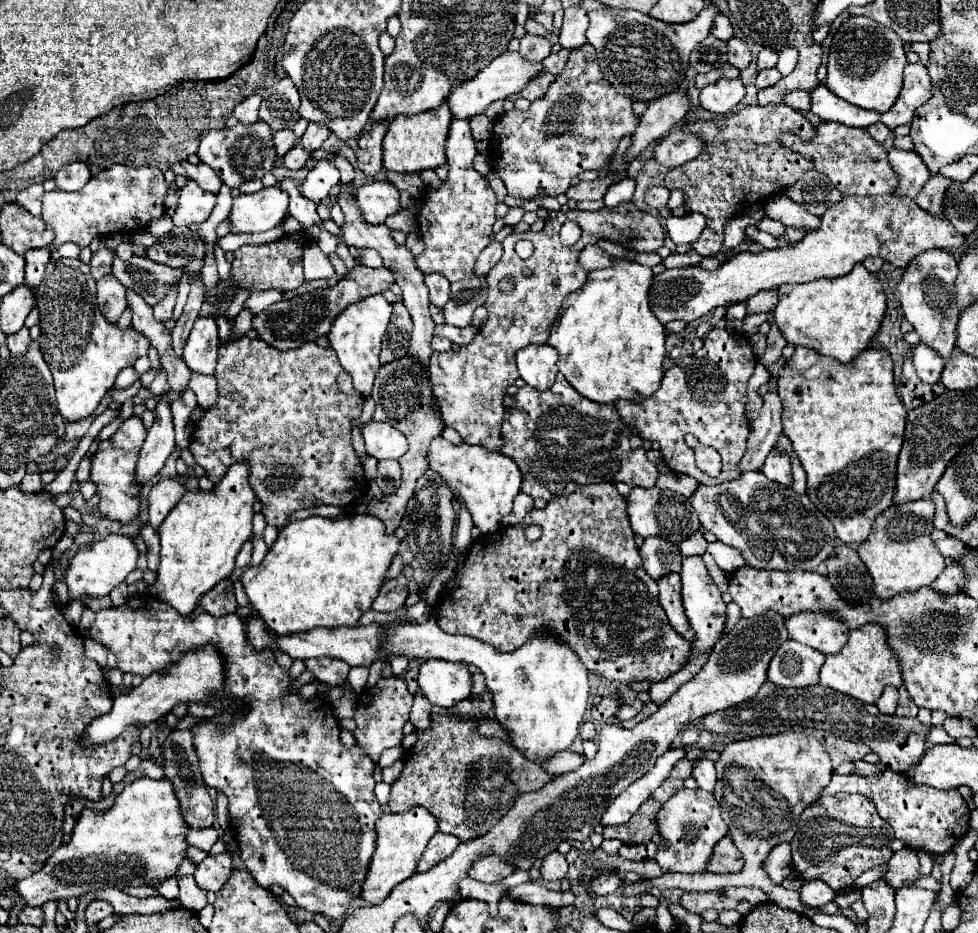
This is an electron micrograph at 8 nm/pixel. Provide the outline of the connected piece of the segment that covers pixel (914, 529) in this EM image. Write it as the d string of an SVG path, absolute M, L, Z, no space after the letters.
M931 499L909 501L903 505L891 505L887 511L881 511L875 517L869 537L859 547L859 557L867 565L871 577L875 581L875 595L877 597L895 597L901 593L913 593L919 587L931 585L931 581L935 581L943 573L943 569L947 567L945 557L939 553L939 549L935 547L935 543L931 539L933 517L935 517L935 503L931 503Z

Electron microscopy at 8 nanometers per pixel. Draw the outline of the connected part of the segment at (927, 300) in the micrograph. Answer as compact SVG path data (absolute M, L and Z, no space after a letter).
M929 249L909 263L897 287L905 319L919 333L921 341L927 343L933 351L937 351L945 359L949 359L955 353L955 329L959 321L959 307L955 299L955 277L957 277L955 255L943 249Z

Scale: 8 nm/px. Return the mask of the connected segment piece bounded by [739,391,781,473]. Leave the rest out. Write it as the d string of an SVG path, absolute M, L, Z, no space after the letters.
M771 391L763 395L763 407L759 411L759 417L751 421L747 453L739 463L741 473L761 469L765 457L777 445L779 435L781 435L781 401L777 391Z

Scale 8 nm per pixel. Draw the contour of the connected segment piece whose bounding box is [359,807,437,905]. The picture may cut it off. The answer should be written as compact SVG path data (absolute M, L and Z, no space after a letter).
M413 807L403 813L385 813L375 823L375 855L371 855L371 867L367 867L367 879L363 881L359 897L365 899L369 905L379 905L387 895L393 891L393 887L407 877L415 873L417 861L421 853L425 851L429 839L437 833L435 817L425 811L423 807Z

